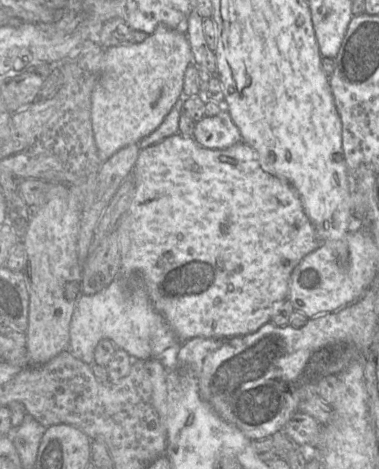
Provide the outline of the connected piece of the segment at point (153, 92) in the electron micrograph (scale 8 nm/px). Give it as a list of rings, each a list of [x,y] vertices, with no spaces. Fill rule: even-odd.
[[[159,25],[141,43],[124,43],[104,48],[100,76],[91,95],[91,123],[98,157],[101,162],[130,144],[137,144],[163,122],[183,91],[187,67],[193,63],[192,53],[183,29]]]

